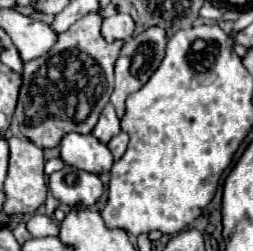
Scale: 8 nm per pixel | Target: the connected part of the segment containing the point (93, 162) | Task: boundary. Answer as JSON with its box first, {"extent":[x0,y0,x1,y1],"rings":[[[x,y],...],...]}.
{"extent":[60,133,112,175],"rings":[[[68,133],[60,145],[62,161],[76,169],[100,175],[112,169],[112,153],[106,145],[102,145],[94,135],[78,135]]]}

